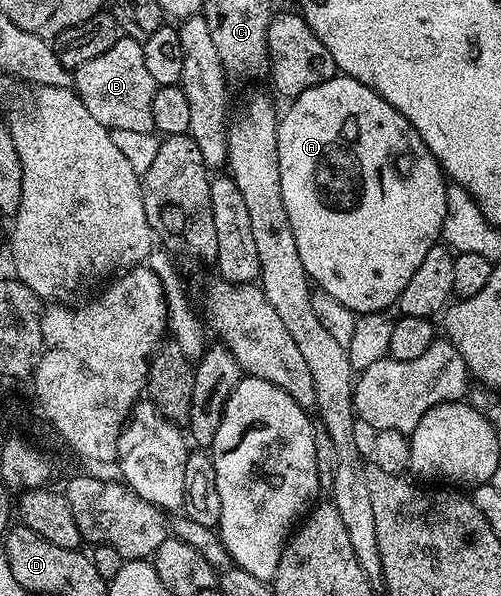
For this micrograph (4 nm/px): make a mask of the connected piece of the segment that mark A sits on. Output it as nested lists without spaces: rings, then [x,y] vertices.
[[[336,76],[325,80],[325,84],[317,84],[301,96],[290,99],[287,115],[279,118],[279,135],[277,136],[277,156],[279,157],[279,175],[281,176],[281,200],[285,204],[285,212],[289,216],[289,224],[293,228],[293,240],[297,240],[297,252],[301,252],[301,264],[305,268],[307,277],[320,290],[327,290],[329,296],[341,300],[356,315],[377,314],[386,311],[386,306],[394,307],[398,303],[401,292],[405,292],[405,284],[413,277],[413,272],[421,268],[421,260],[429,256],[429,252],[440,241],[445,220],[445,204],[447,203],[448,179],[445,177],[439,161],[429,152],[425,140],[377,92],[373,92],[356,78]]]

